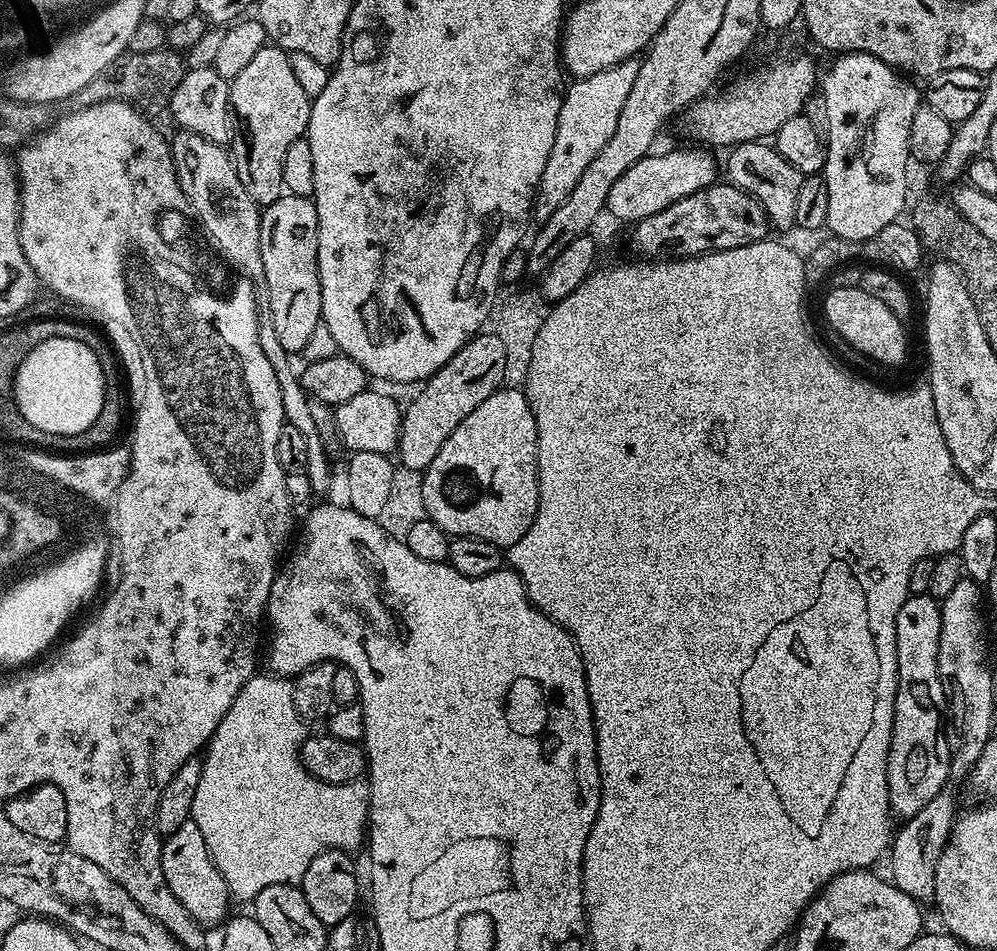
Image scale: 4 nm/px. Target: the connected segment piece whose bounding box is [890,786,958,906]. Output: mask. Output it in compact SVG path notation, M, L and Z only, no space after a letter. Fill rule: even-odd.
M945 786L933 800L922 806L922 810L918 810L918 814L907 817L901 823L904 825L895 829L890 845L891 883L898 890L902 890L902 894L910 894L910 898L914 898L921 905L931 905L935 901L934 874L938 874L938 858L942 858L942 850L952 836L952 826L957 819L956 796L951 792L951 787Z

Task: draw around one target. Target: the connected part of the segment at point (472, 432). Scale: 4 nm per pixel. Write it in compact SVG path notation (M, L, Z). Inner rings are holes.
M502 386L482 406L466 414L458 422L458 430L442 442L442 450L430 466L424 469L421 482L422 498L427 519L433 520L441 530L453 536L477 536L486 542L508 549L534 522L534 514L540 501L540 487L536 473L536 455L538 454L538 426L532 413L527 395L519 387Z

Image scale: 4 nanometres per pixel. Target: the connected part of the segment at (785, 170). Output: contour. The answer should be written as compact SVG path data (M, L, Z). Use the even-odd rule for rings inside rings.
M748 140L744 144L735 145L727 156L727 179L737 188L755 196L763 206L773 229L791 229L796 223L794 206L798 202L798 189L802 186L805 173L799 172L790 162L786 162L786 158L778 154L778 150L771 143L759 140Z

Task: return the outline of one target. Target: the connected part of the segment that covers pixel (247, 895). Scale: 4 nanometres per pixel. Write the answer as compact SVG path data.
M253 674L244 683L242 690L238 690L238 698L234 698L234 702L230 702L230 710L226 710L226 718L222 718L222 722L218 722L218 730L214 730L212 739L208 741L206 751L203 753L202 778L198 778L198 786L194 790L192 821L196 823L198 830L202 830L202 838L206 838L206 850L210 850L210 858L214 862L214 866L218 866L222 878L228 883L228 894L233 901L245 900L245 902L251 902L255 900L257 894L262 890L266 890L266 886L274 886L275 884L299 885L301 878L306 874L306 866L310 866L310 862L319 853L318 846L300 844L302 822L304 820L294 820L294 792L296 790L302 792L302 778L308 770L300 759L300 745L306 739L306 732L300 729L302 721L298 710L294 710L292 680L275 674L260 675Z

